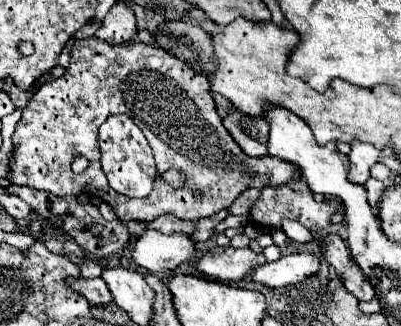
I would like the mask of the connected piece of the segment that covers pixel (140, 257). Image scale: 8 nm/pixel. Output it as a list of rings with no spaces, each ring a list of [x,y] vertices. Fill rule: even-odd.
[[[144,231],[136,237],[130,257],[150,273],[164,273],[190,261],[194,257],[194,249],[194,241],[184,233],[164,235],[160,231]]]

